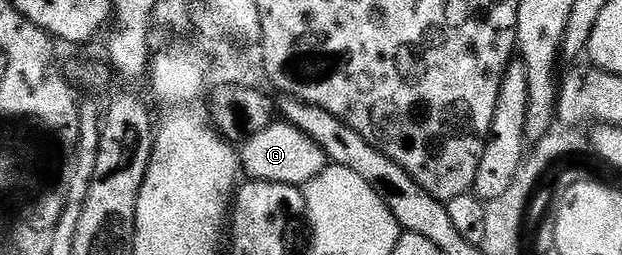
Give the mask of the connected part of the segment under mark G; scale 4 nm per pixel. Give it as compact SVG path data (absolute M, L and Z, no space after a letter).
M276 121L268 129L249 136L245 143L246 148L243 146L240 151L243 170L251 180L259 183L279 183L302 189L320 177L328 166L324 149L308 133L285 121Z

